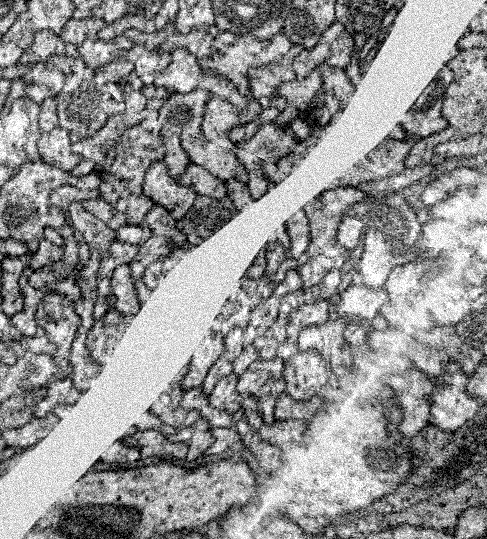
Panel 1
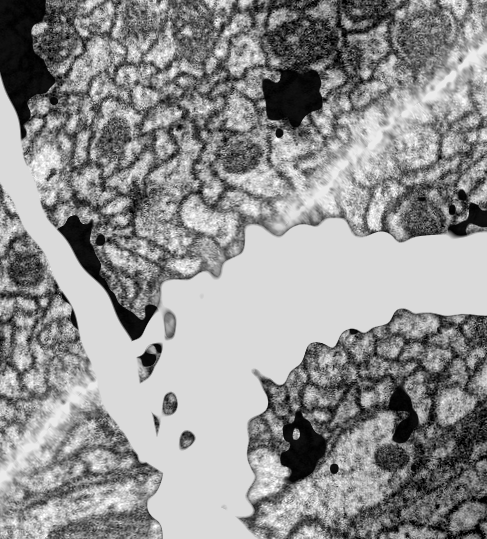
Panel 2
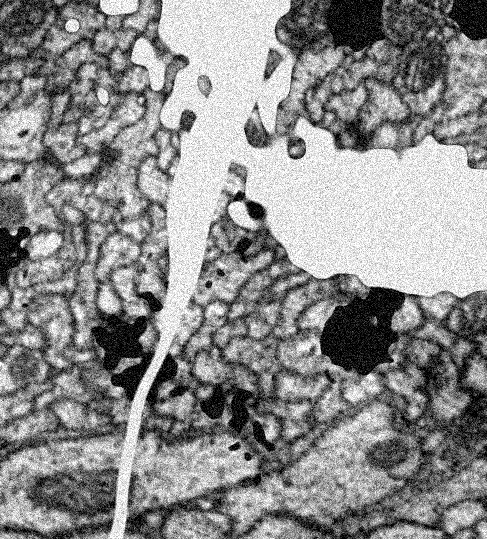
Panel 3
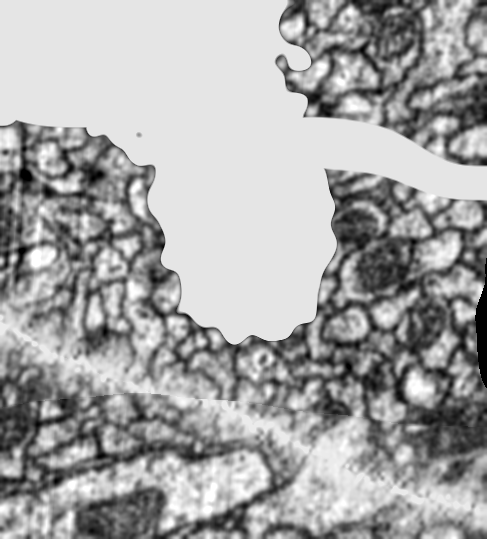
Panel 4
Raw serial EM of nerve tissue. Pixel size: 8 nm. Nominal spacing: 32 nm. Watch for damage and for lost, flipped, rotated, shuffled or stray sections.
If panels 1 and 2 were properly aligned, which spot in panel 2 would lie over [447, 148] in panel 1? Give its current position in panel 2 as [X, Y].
[477, 135]

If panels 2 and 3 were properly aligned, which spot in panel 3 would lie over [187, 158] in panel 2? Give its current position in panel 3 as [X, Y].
[153, 121]

